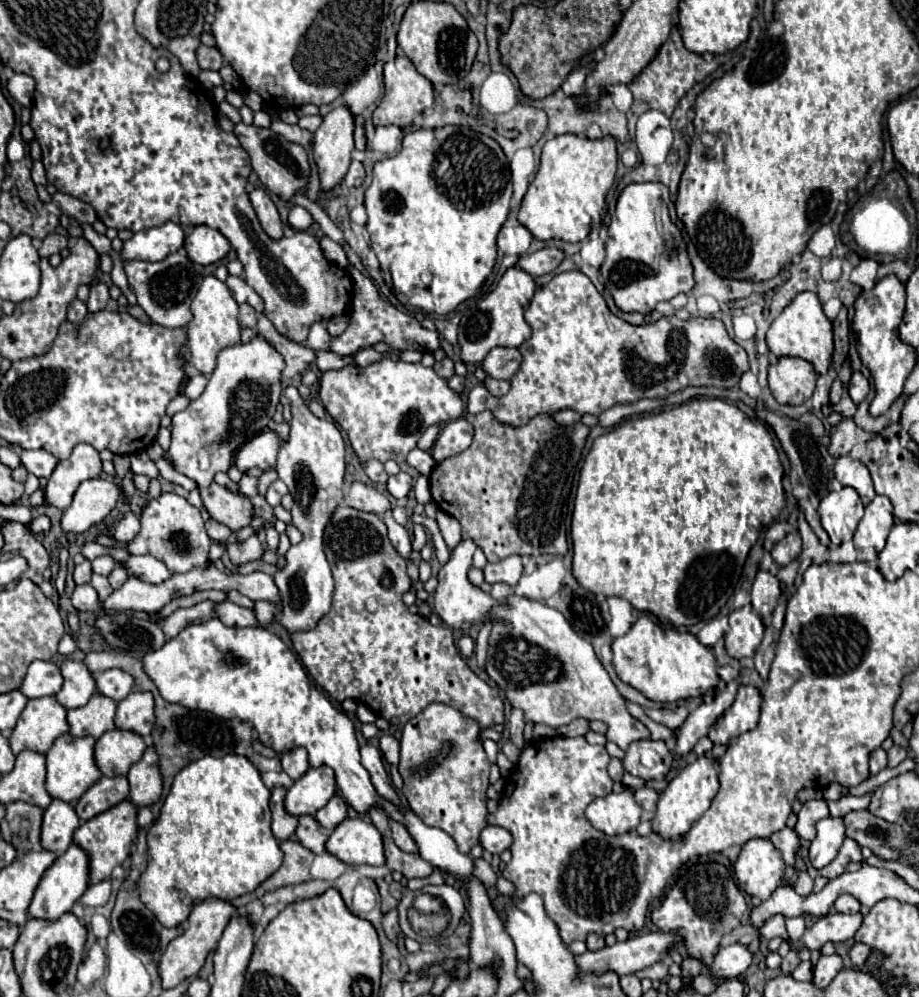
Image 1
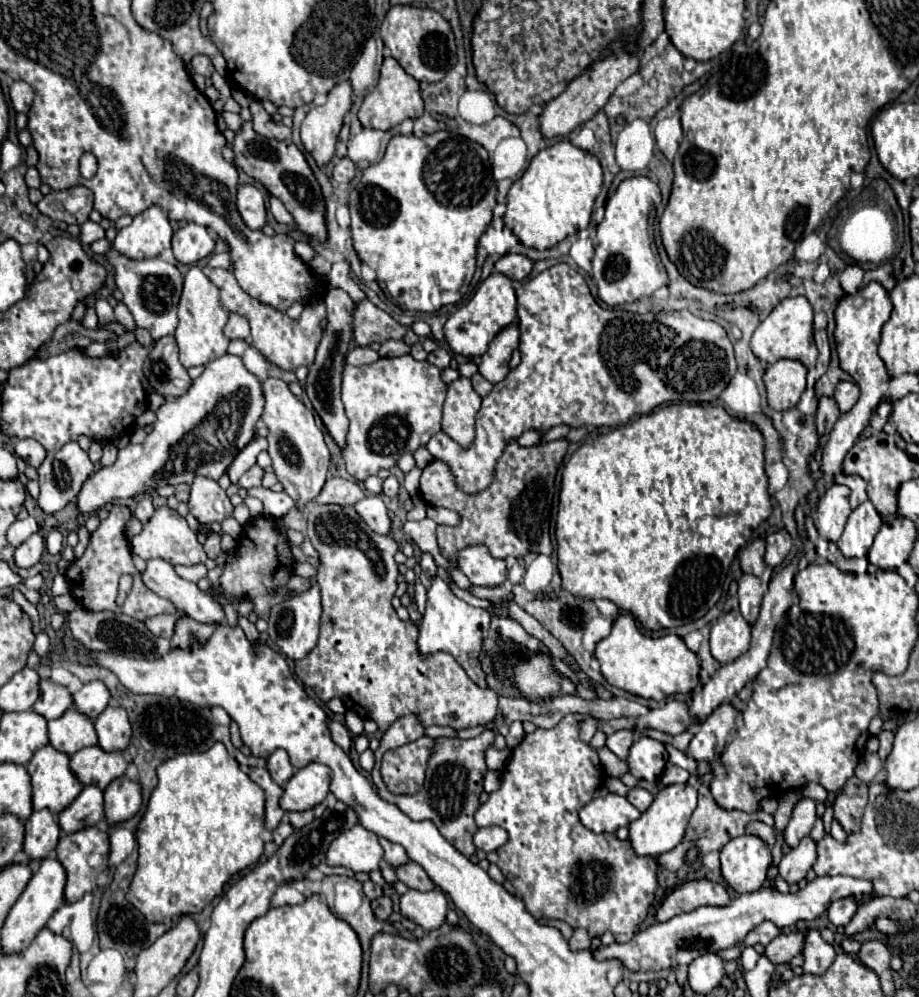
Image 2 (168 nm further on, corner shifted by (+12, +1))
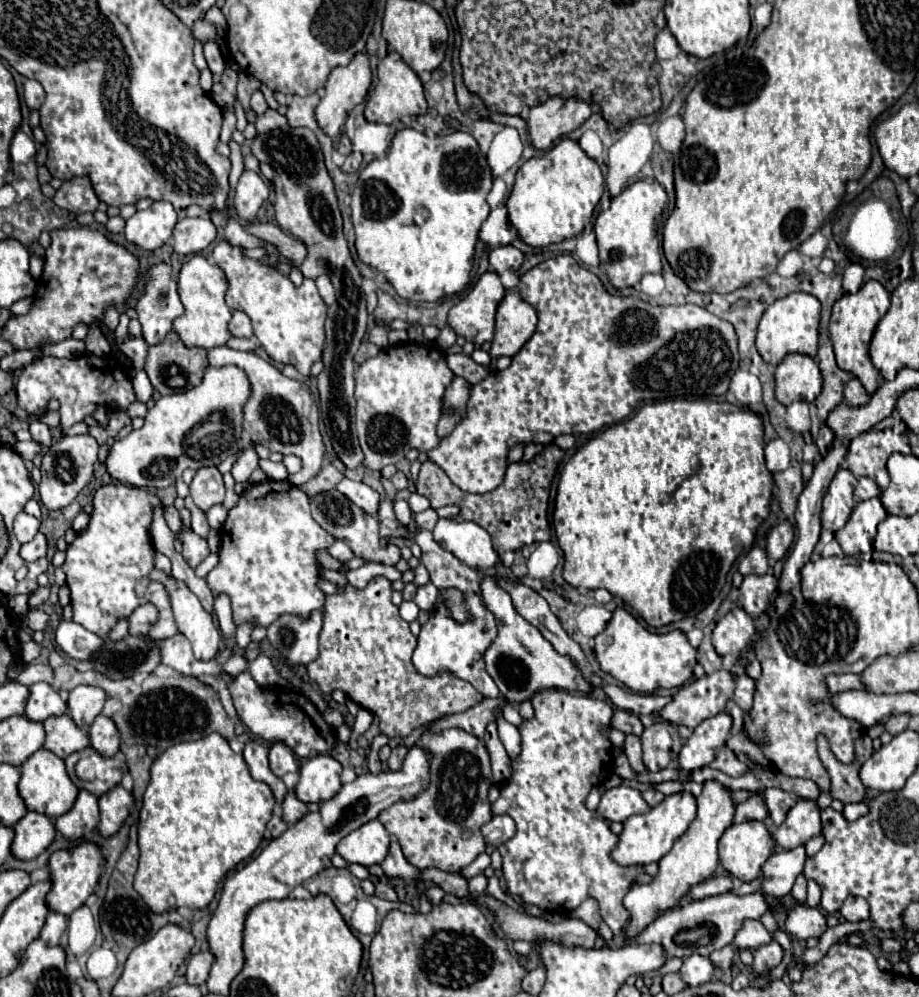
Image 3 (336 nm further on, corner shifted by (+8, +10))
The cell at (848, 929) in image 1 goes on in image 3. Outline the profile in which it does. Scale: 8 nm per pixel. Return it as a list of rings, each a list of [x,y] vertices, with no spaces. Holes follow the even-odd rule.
[[[772,941],[768,945],[762,945],[760,949],[754,951],[754,963],[752,969],[756,975],[766,975],[770,973],[774,967],[778,967],[778,963],[782,961],[782,947]]]

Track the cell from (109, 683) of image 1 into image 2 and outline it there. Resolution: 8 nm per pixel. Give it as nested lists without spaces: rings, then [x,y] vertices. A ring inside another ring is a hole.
[[[92,680],[74,694],[76,708],[88,714],[92,720],[108,706],[108,702],[110,702],[110,692],[102,680]]]

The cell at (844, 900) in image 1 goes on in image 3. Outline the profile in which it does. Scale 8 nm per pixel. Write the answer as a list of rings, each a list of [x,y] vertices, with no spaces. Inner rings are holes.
[[[848,897],[846,903],[844,903],[842,909],[840,909],[840,915],[842,915],[846,921],[850,921],[850,923],[866,921],[866,919],[870,917],[866,899],[860,899],[860,897]]]

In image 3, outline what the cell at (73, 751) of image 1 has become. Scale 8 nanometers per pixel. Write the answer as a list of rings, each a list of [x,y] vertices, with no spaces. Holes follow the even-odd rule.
[[[48,749],[36,751],[36,755],[32,755],[22,765],[22,777],[18,783],[18,791],[20,791],[20,797],[22,797],[28,811],[48,815],[50,819],[64,815],[74,805],[76,795],[78,795],[78,787],[70,781],[66,767],[64,767],[64,761],[60,757],[56,757],[54,753],[50,753]]]

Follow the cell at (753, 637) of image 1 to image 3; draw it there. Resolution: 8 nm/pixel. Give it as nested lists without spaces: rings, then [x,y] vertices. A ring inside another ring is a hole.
[[[734,607],[716,623],[712,633],[712,645],[720,657],[740,657],[750,643],[754,631],[756,629],[752,617],[742,607]]]

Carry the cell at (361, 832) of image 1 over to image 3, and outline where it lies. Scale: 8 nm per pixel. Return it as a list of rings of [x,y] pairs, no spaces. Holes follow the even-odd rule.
[[[374,819],[360,829],[352,831],[338,843],[338,853],[348,861],[348,863],[358,863],[364,867],[378,865],[384,861],[390,845],[390,835],[384,829],[384,825]]]

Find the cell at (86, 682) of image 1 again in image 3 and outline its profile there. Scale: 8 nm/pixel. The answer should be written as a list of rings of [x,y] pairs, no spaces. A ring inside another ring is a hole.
[[[48,683],[30,685],[30,697],[28,697],[26,711],[24,711],[26,719],[42,723],[52,715],[64,715],[66,709],[68,709],[66,701]]]

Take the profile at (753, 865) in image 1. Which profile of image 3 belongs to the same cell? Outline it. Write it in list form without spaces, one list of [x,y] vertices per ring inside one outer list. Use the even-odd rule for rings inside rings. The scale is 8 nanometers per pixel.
[[[762,821],[734,823],[718,841],[722,867],[740,881],[760,877],[764,861],[774,853],[774,839]]]

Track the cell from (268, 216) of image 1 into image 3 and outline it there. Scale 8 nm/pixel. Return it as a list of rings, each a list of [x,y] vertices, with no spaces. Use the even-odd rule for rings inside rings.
[[[244,171],[240,175],[240,179],[238,179],[236,197],[234,197],[238,217],[254,223],[258,209],[268,199],[268,193],[270,193],[270,189],[268,189],[268,185],[264,183],[264,179],[258,173]]]

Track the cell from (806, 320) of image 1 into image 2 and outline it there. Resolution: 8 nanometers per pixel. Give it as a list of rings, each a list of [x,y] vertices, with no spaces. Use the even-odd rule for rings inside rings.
[[[804,296],[784,298],[770,312],[770,316],[756,328],[752,336],[752,352],[768,364],[774,364],[780,358],[792,358],[802,362],[808,370],[812,370],[818,356],[818,348],[812,338],[812,318],[814,318],[814,310]]]

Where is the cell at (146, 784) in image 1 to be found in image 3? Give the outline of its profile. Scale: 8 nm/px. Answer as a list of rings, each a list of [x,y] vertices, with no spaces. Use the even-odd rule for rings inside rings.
[[[116,785],[112,791],[108,791],[98,799],[98,807],[100,807],[98,831],[102,837],[112,837],[118,833],[124,819],[128,817],[128,807],[132,803],[134,803],[132,793],[124,791],[122,785]]]

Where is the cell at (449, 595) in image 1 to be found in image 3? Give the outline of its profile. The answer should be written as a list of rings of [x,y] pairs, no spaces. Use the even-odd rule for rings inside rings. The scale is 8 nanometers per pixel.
[[[466,595],[466,607],[472,613],[472,621],[458,625],[452,617],[450,611],[442,601],[436,603],[430,621],[422,627],[418,635],[418,645],[412,655],[412,663],[416,671],[424,677],[436,677],[442,673],[452,673],[458,679],[464,679],[472,683],[476,691],[480,691],[484,697],[500,697],[498,687],[494,685],[492,677],[484,669],[484,651],[488,649],[488,643],[496,637],[496,621],[494,615],[480,603],[478,595]]]

